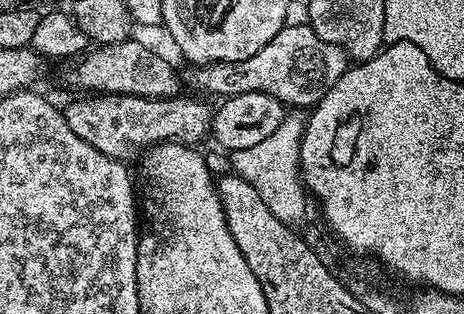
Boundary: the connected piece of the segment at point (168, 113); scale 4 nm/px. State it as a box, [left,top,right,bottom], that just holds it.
[63,94,213,162]

